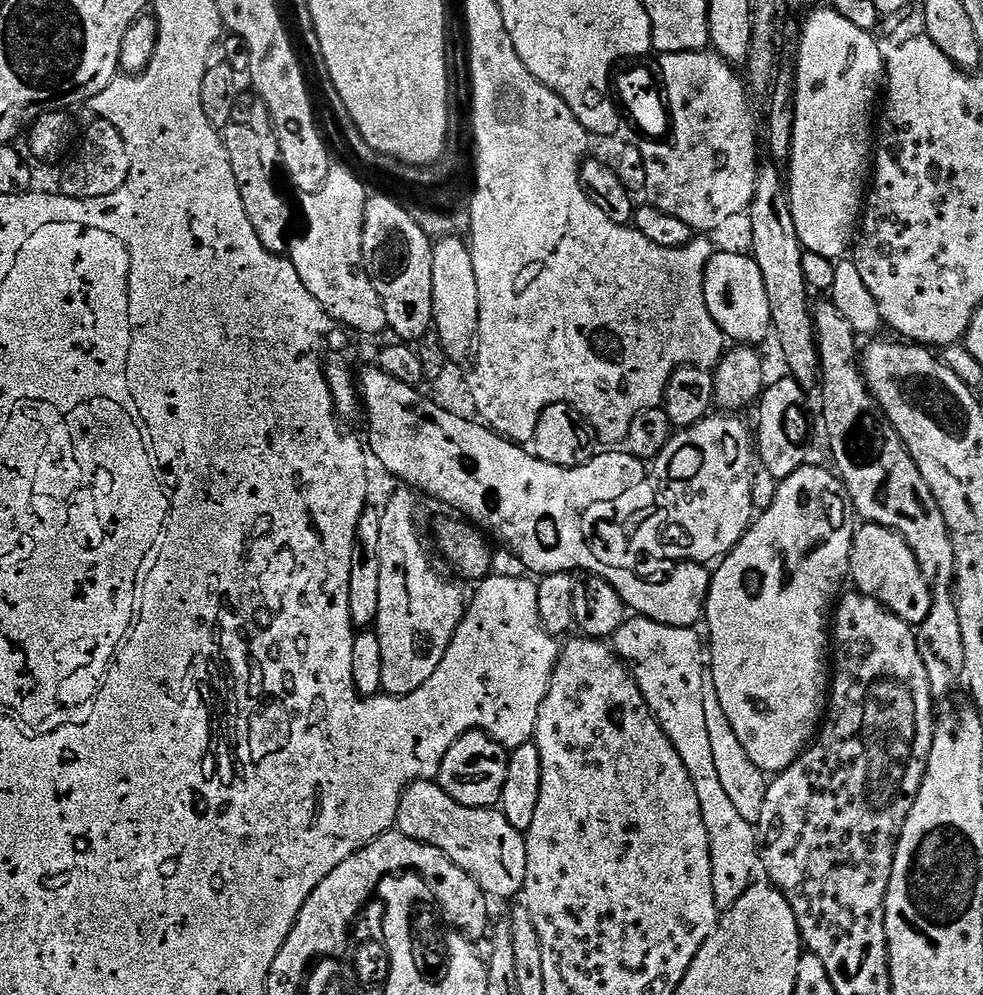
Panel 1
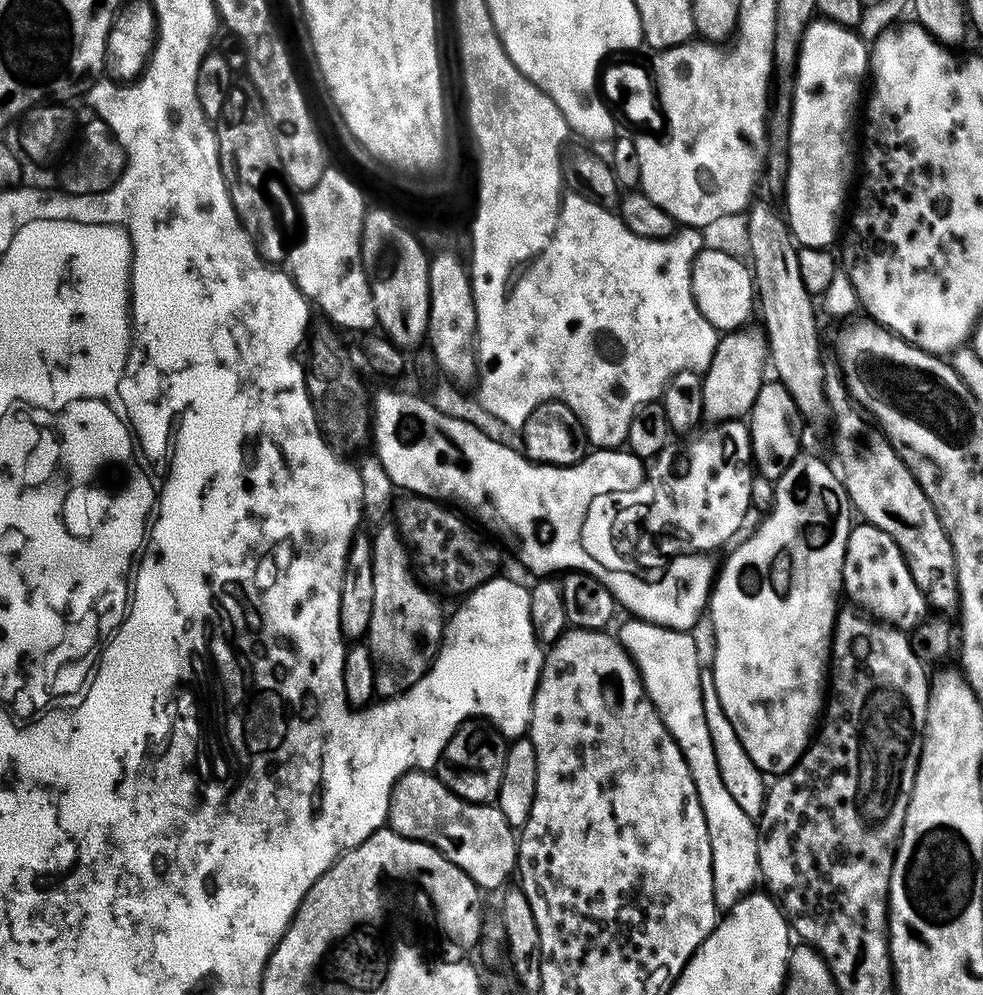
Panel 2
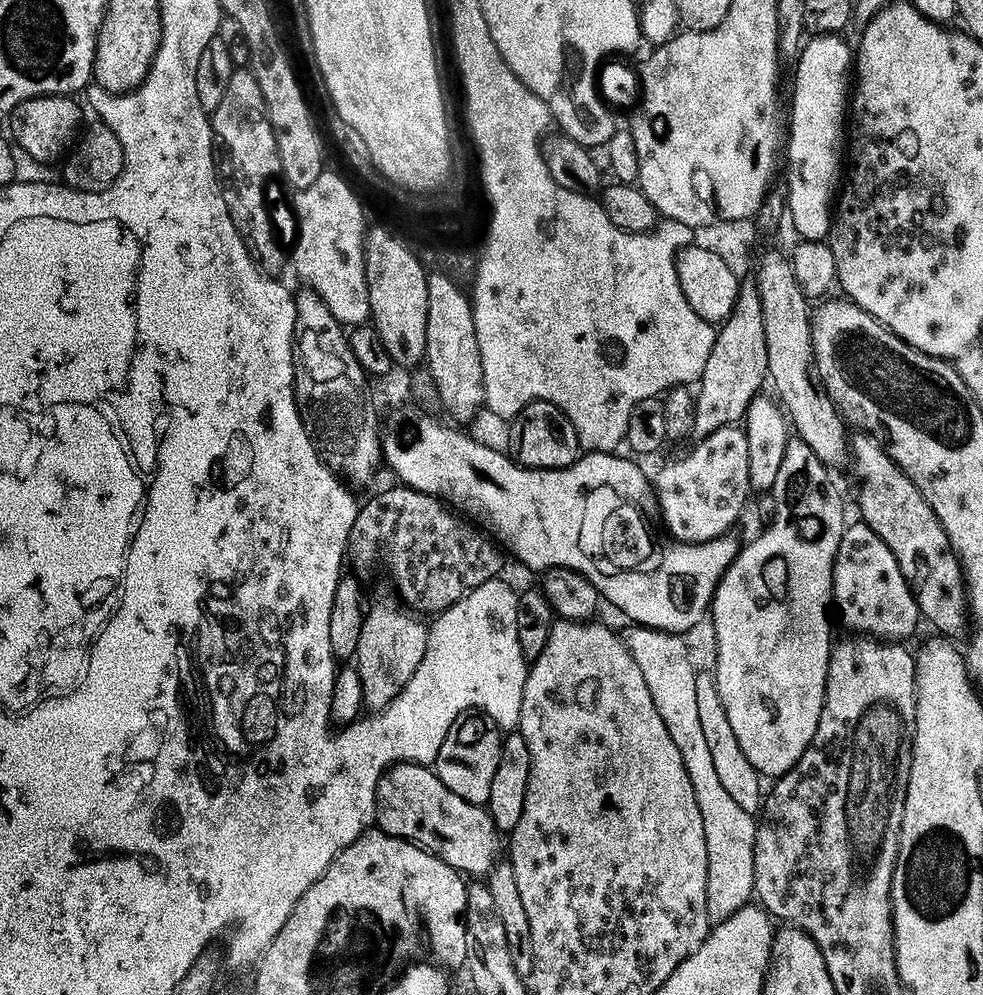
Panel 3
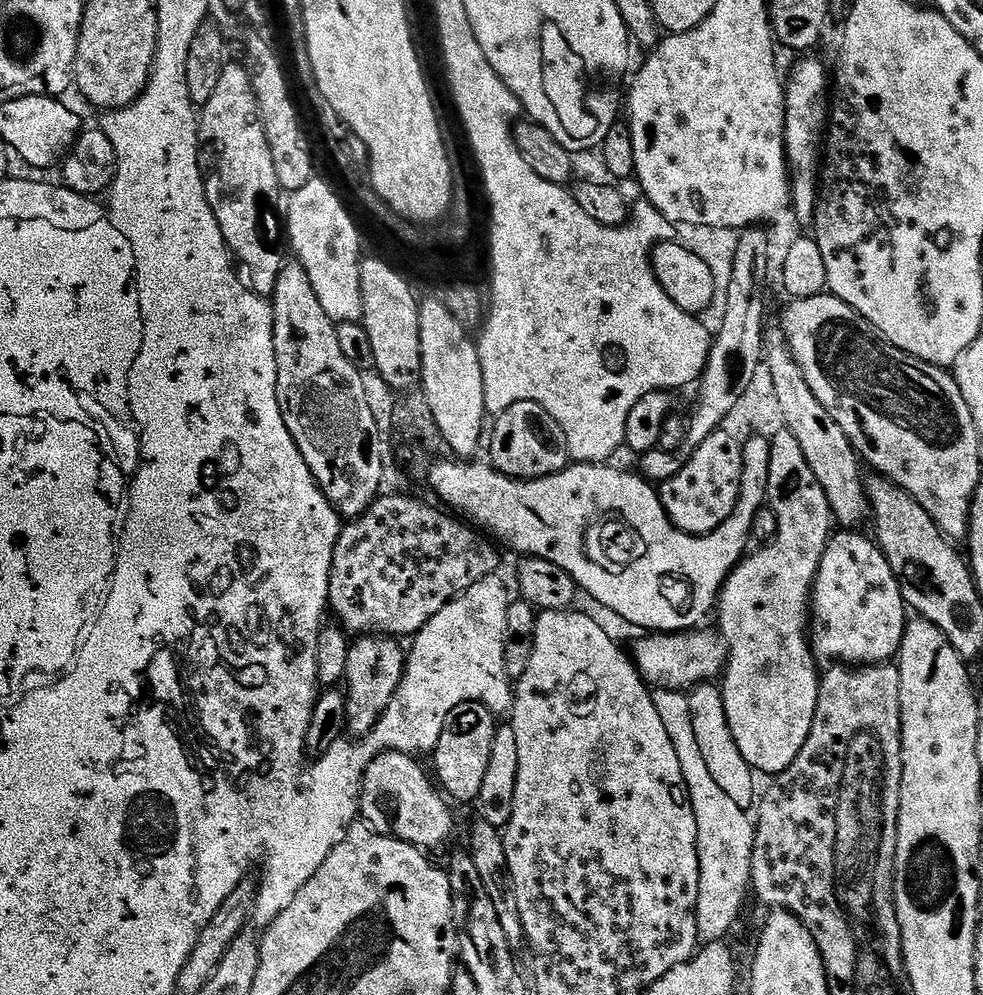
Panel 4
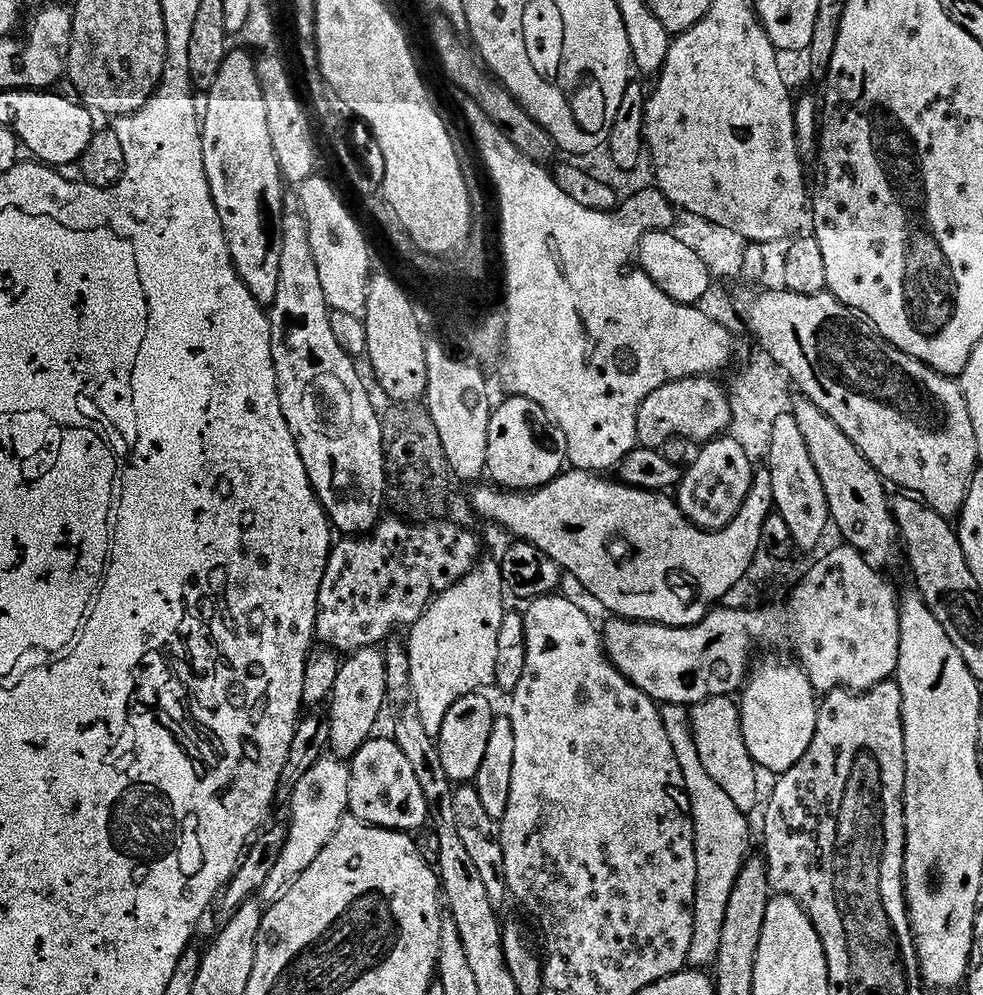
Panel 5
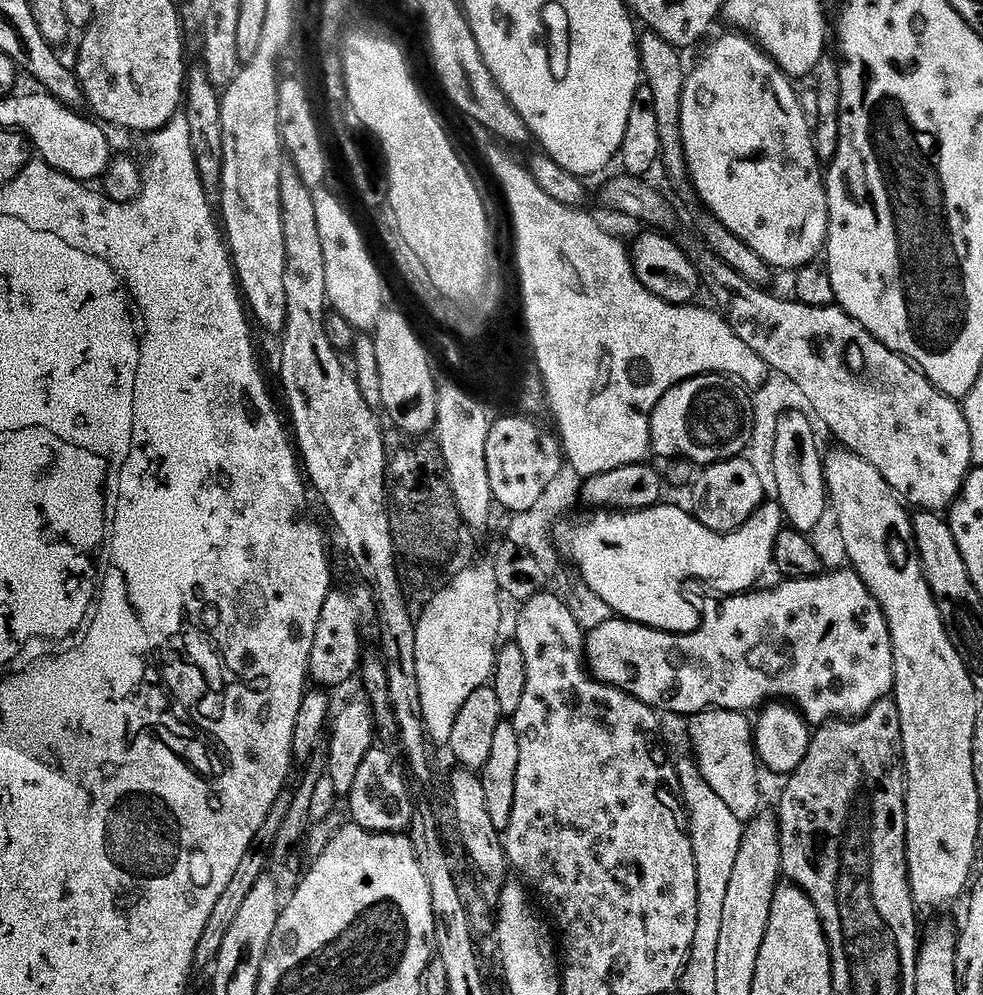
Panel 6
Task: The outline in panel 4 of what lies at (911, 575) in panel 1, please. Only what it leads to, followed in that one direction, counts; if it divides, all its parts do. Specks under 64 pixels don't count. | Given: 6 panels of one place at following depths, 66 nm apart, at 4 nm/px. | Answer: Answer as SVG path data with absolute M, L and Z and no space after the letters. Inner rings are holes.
M860 530L837 531L828 541L816 575L816 584L812 587L810 643L817 657L824 659L825 656L832 660L828 662L843 662L848 666L888 662L899 653L904 640L904 630L910 616L906 611L902 581L884 555L884 549L871 535L868 536L863 536Z

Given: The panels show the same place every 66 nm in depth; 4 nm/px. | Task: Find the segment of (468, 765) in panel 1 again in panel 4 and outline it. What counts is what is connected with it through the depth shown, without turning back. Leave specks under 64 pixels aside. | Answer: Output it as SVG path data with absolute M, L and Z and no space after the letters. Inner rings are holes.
M479 702L458 706L448 717L442 730L442 738L438 738L438 746L434 753L436 759L434 776L439 787L453 801L454 799L479 801L482 782L485 781L486 770L490 766L490 750L494 750L497 727L497 713Z

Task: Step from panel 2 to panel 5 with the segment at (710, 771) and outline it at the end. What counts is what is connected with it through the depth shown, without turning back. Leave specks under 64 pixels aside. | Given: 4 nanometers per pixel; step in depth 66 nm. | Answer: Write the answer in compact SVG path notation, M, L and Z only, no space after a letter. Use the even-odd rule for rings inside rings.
M676 710L663 713L664 725L672 734L676 746L676 757L684 775L686 800L690 804L696 800L696 809L690 812L692 820L700 820L700 858L698 862L698 882L696 883L696 902L692 907L694 926L692 945L688 951L688 964L696 970L708 970L716 963L716 955L722 942L722 926L726 922L726 910L736 885L736 879L743 872L748 852L748 819L740 812L730 798L706 774L698 758L696 745L690 739L689 729L680 721Z

